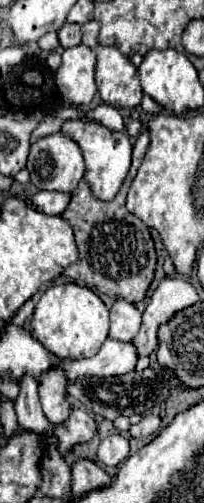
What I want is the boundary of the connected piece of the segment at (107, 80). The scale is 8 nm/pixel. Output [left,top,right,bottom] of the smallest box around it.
[95,46,143,108]

